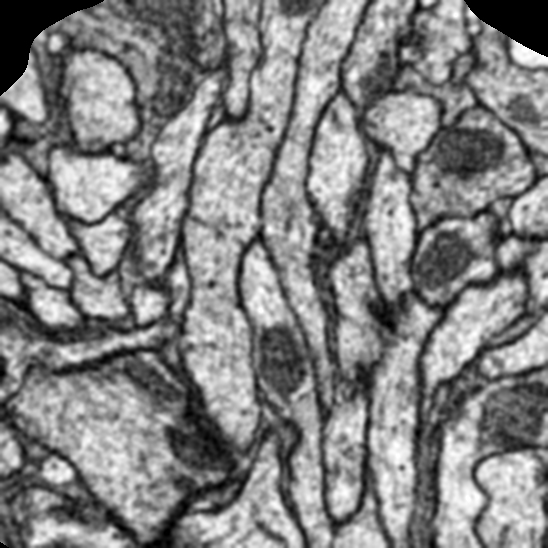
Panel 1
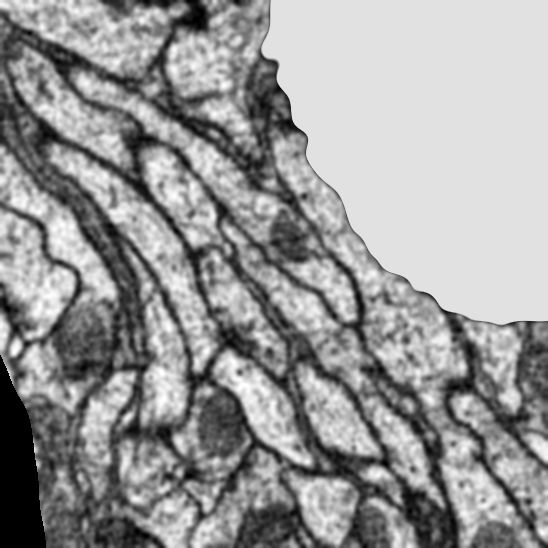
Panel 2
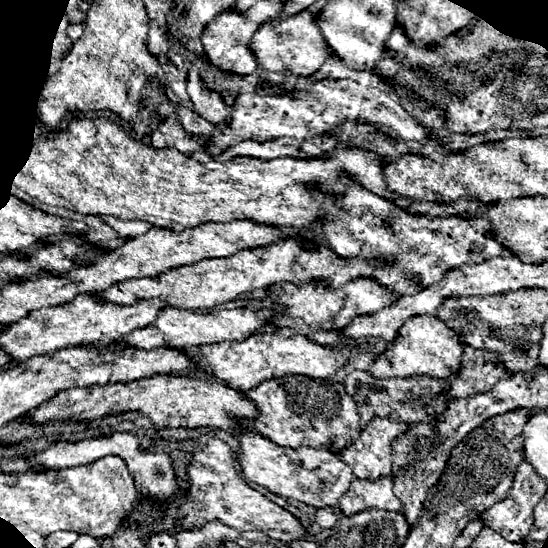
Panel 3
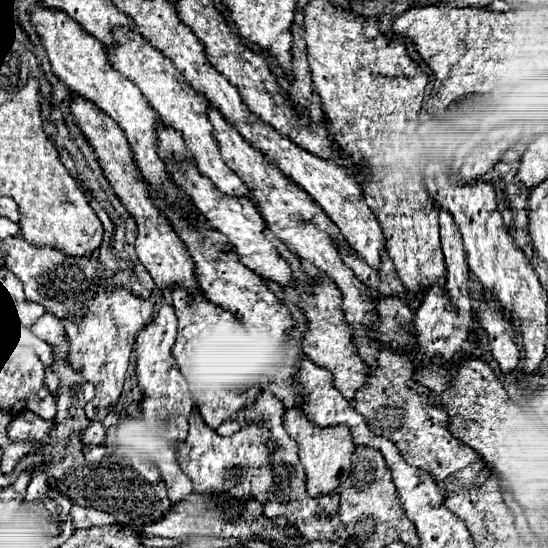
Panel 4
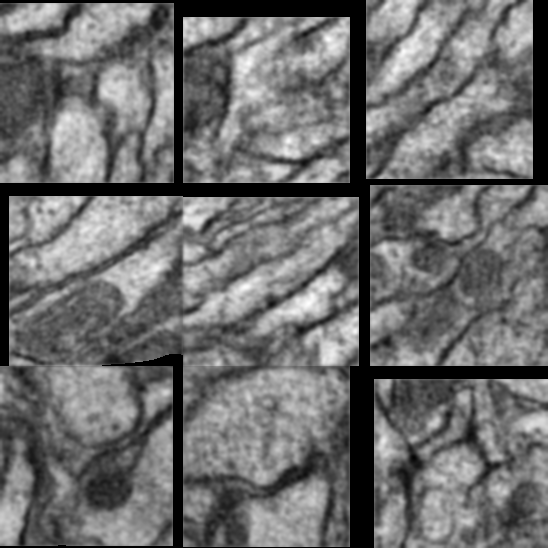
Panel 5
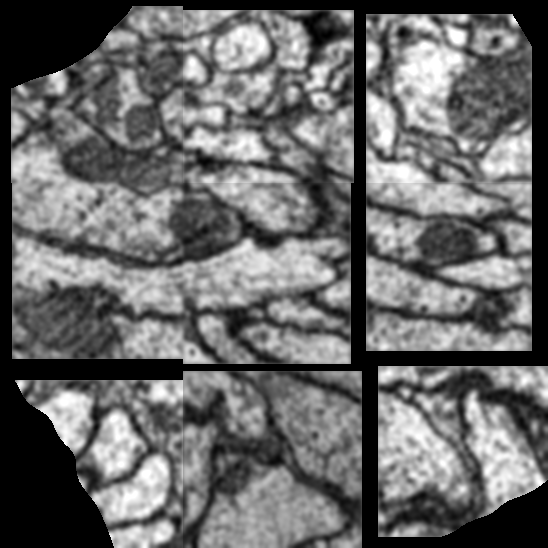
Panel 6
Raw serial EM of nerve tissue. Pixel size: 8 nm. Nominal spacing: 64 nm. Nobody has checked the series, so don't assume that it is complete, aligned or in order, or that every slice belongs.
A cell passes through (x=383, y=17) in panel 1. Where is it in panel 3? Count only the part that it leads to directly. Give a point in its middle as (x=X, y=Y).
(x=507, y=322)

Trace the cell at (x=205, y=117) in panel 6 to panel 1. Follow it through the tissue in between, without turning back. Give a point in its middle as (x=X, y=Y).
(x=400, y=122)

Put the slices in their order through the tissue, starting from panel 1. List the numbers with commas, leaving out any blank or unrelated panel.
1, 2, 3, 4, 5, 6

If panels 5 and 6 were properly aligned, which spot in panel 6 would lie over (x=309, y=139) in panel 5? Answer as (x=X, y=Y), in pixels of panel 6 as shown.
(x=220, y=334)

